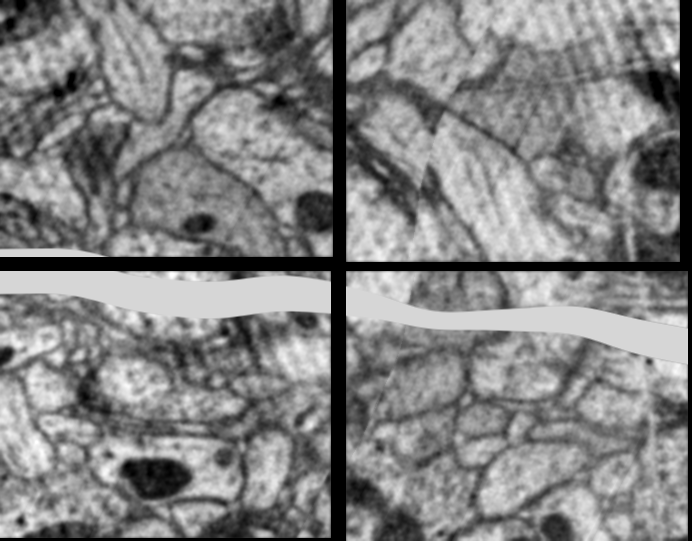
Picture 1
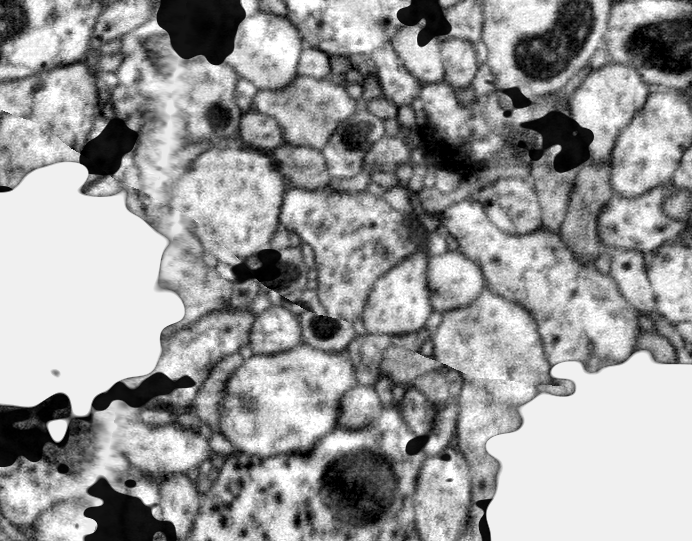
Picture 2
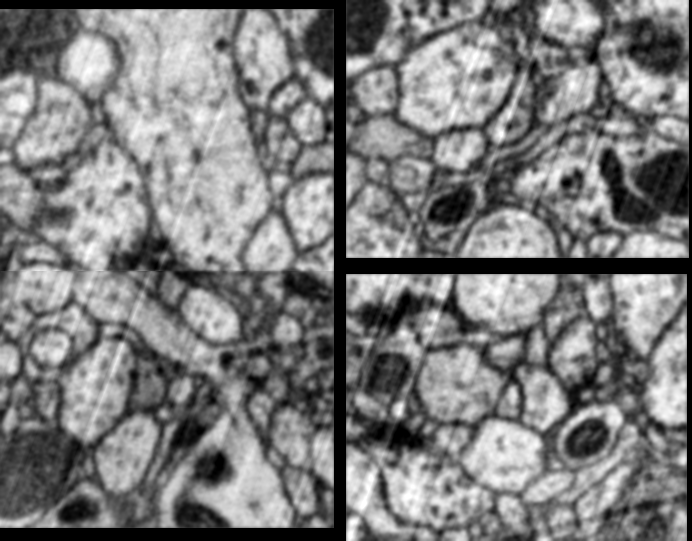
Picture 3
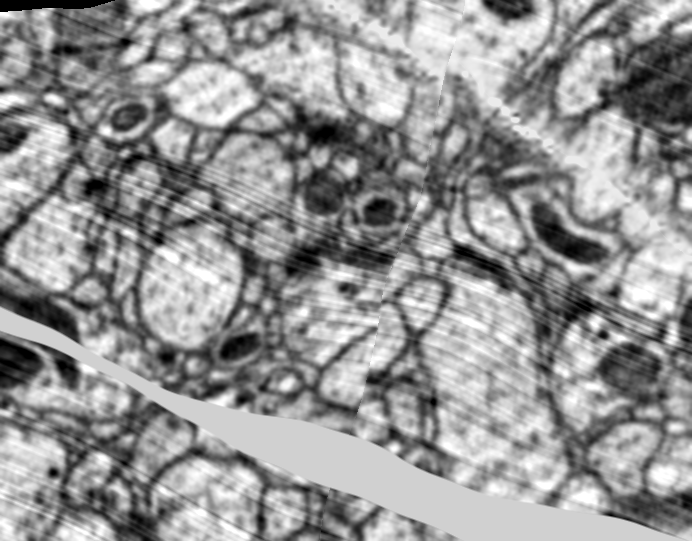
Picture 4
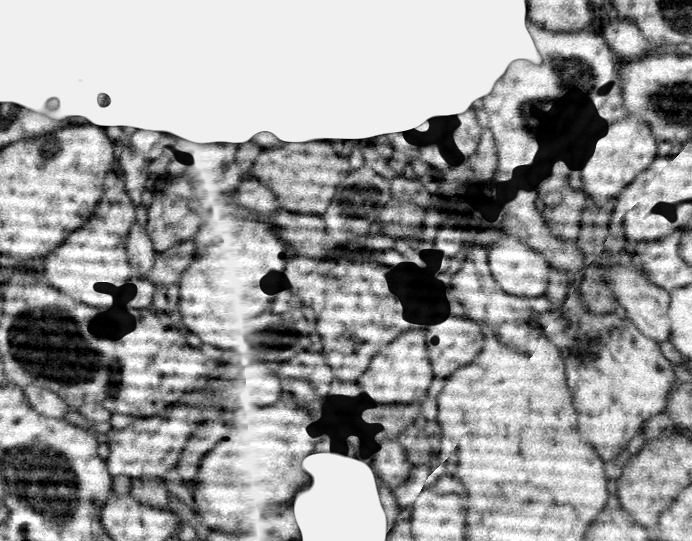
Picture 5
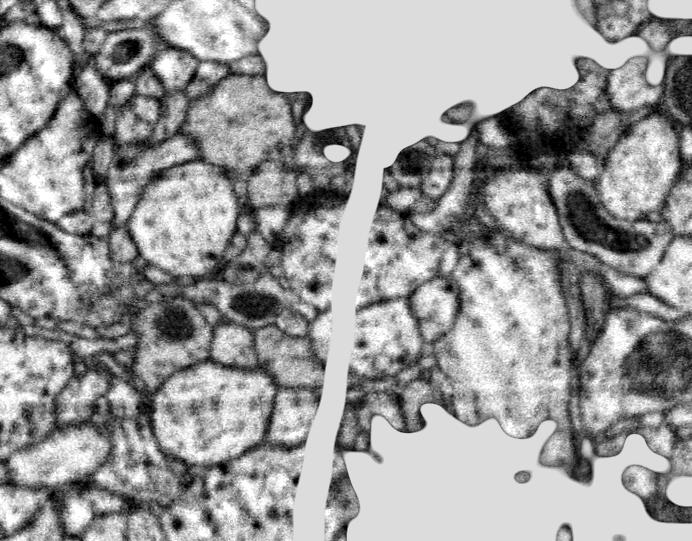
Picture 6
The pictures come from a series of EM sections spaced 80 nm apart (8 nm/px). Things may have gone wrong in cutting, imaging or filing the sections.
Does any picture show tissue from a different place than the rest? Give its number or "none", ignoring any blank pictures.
1

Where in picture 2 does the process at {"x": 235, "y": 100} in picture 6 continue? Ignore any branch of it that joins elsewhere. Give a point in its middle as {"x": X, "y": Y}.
{"x": 310, "y": 110}

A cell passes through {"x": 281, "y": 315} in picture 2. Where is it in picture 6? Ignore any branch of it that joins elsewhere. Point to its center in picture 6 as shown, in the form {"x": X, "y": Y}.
{"x": 234, "y": 342}

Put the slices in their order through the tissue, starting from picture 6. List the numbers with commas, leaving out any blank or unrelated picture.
6, 4, 3, 5, 2

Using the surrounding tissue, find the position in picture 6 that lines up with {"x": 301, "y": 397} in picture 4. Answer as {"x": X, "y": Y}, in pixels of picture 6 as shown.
{"x": 304, "y": 336}

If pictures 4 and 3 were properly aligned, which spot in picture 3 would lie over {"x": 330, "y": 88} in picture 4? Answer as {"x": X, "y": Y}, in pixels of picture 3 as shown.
{"x": 394, "y": 469}

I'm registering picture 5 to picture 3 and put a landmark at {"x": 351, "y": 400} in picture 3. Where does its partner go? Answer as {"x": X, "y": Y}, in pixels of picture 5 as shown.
{"x": 400, "y": 185}

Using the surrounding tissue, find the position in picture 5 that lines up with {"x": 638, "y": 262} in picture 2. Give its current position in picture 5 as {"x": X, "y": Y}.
{"x": 659, "y": 297}

